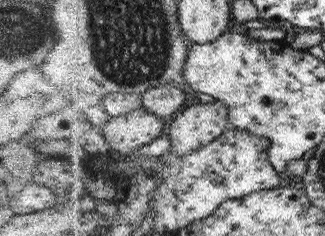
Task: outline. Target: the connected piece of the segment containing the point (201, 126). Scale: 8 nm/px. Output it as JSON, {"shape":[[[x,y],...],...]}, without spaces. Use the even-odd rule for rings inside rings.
{"shape":[[[221,100],[195,104],[178,114],[168,131],[171,138],[169,156],[185,157],[201,151],[230,128],[230,107]]]}

